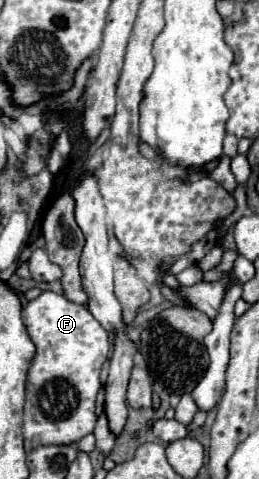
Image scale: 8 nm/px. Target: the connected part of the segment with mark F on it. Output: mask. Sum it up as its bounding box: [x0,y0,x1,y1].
[22,292,110,448]

